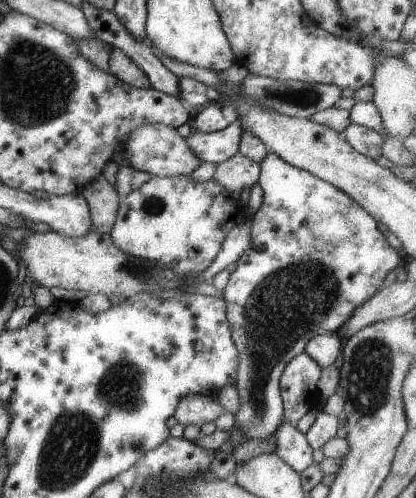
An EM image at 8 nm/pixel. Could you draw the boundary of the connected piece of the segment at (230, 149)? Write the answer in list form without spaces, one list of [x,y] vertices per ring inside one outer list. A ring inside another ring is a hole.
[[[234,120],[224,129],[212,133],[190,131],[186,142],[201,162],[216,165],[237,153],[241,132],[239,120]]]

